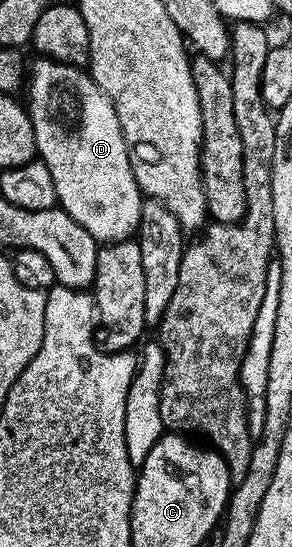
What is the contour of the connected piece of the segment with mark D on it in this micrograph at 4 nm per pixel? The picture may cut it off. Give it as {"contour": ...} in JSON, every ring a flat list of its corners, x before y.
{"contour":[[45,58,35,59,30,68,30,104,28,111,32,118,32,126,36,130,36,146,42,163,51,171,55,182,57,203,88,234,99,238,130,238,140,226,140,214,144,197,136,182,136,174,132,174,130,151,124,138,124,130,120,126,120,118,116,114,116,106,100,90,100,86,89,71,72,64,61,64]]}

